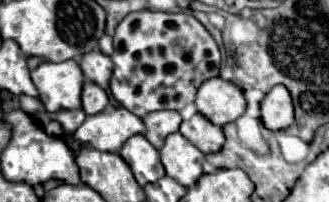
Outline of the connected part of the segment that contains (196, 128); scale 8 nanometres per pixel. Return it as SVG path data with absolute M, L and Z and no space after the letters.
M195 114L189 122L181 124L181 134L193 144L197 146L203 154L213 154L219 152L225 136L223 130L215 124L211 124L207 118L203 118L201 114Z

